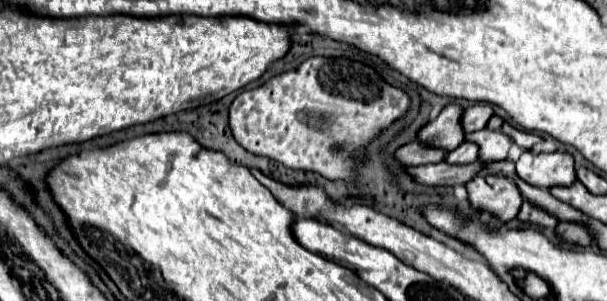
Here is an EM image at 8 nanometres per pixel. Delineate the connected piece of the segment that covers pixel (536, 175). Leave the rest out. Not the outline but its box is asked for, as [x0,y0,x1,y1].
[515,151,575,189]

